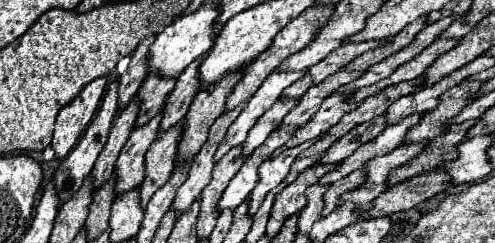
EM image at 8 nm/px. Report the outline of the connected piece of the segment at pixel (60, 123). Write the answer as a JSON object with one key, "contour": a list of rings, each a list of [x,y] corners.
{"contour":[[[105,78],[93,80],[79,92],[79,96],[73,102],[69,102],[65,108],[61,108],[57,122],[55,122],[53,142],[51,142],[59,160],[63,160],[73,150],[73,146],[79,142],[83,130],[95,116],[99,102],[103,98],[103,92],[105,92],[105,84],[107,84]]]}

